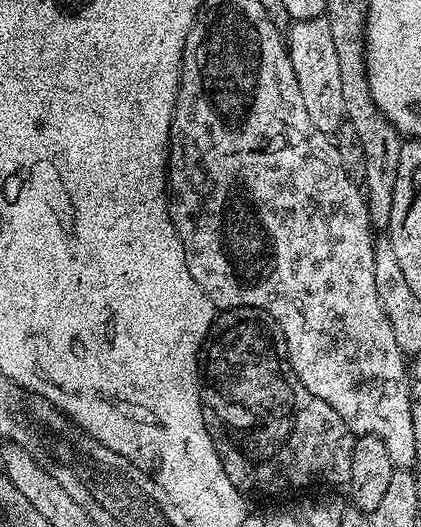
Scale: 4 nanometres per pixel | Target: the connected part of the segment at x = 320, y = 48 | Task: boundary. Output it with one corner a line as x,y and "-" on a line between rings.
326,18
292,22
285,42
287,56
291,58
293,73
297,77
297,89
301,89
305,110
309,112
309,121
327,136
338,135
345,125
345,97
341,97
341,69
337,65
337,49
333,46
333,33
329,33

